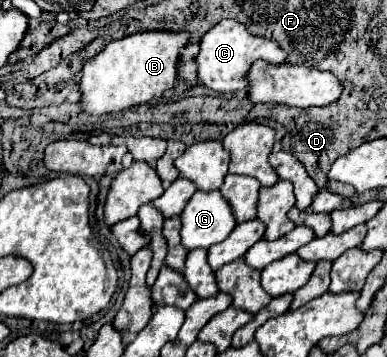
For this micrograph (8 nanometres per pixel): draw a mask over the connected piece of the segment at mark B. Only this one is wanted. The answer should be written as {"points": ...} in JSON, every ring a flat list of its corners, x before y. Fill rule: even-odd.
{"points":[[138,32,106,44,82,68,82,78,78,82,82,112,88,116,102,116,156,102,164,90,174,86,176,62,186,42,188,34,180,32]]}

